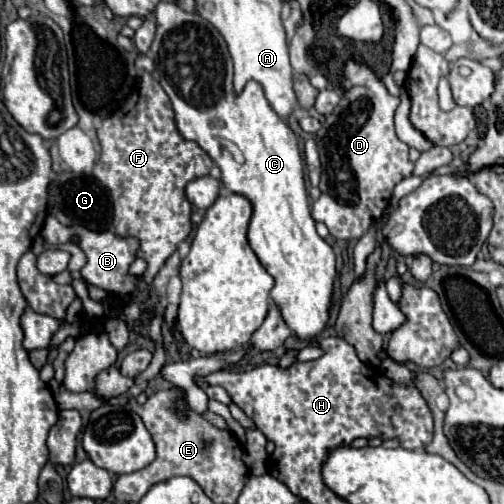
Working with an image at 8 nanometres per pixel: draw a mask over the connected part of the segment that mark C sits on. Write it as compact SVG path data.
M160 2L154 14L158 30L148 56L154 60L160 72L160 84L172 102L176 124L184 138L198 142L220 166L222 186L230 192L246 196L252 202L254 212L248 228L248 240L260 264L276 280L270 292L272 304L280 310L280 316L284 318L292 334L300 340L310 342L324 332L330 320L330 304L336 278L336 254L318 236L314 220L310 216L310 204L304 186L304 166L298 152L296 136L288 128L288 124L268 106L264 90L258 82L248 82L242 94L234 94L232 58L228 54L228 46L220 32L208 20L182 10L174 2Z

